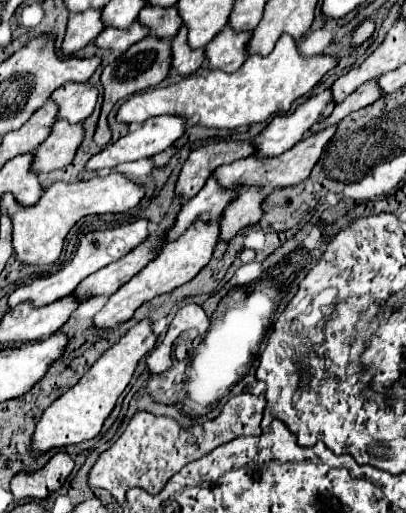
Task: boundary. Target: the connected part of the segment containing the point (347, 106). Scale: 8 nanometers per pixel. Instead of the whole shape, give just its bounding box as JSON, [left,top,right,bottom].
[311,79,381,133]

